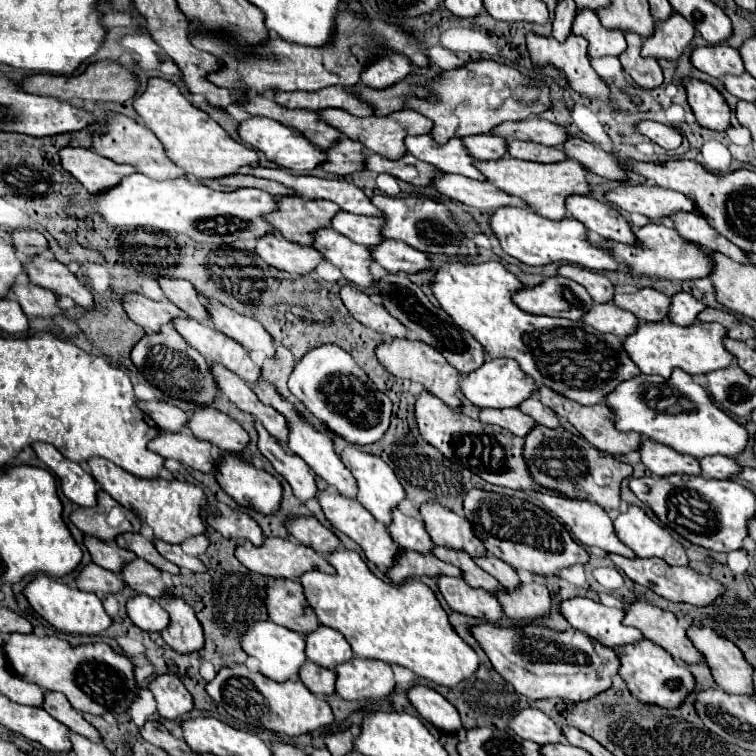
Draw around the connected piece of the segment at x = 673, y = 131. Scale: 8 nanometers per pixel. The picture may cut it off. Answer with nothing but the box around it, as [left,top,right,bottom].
[636,121,682,149]

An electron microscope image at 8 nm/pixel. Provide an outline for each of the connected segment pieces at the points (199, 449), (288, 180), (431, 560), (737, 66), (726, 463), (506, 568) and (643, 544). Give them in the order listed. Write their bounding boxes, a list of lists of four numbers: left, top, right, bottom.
[[148,431,216,473],[240,165,380,217],[386,551,462,583],[692,43,744,79],[700,457,740,479],[474,555,522,589],[614,505,688,565]]

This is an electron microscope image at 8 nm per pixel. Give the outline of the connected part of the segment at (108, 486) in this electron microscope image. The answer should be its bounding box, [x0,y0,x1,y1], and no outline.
[88,457,208,543]

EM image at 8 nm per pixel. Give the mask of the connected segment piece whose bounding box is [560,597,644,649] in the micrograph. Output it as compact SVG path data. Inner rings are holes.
M574 597L564 601L560 609L574 629L584 631L592 639L612 649L620 649L622 645L644 639L636 627L622 625L624 619L622 607L606 607L588 597Z

